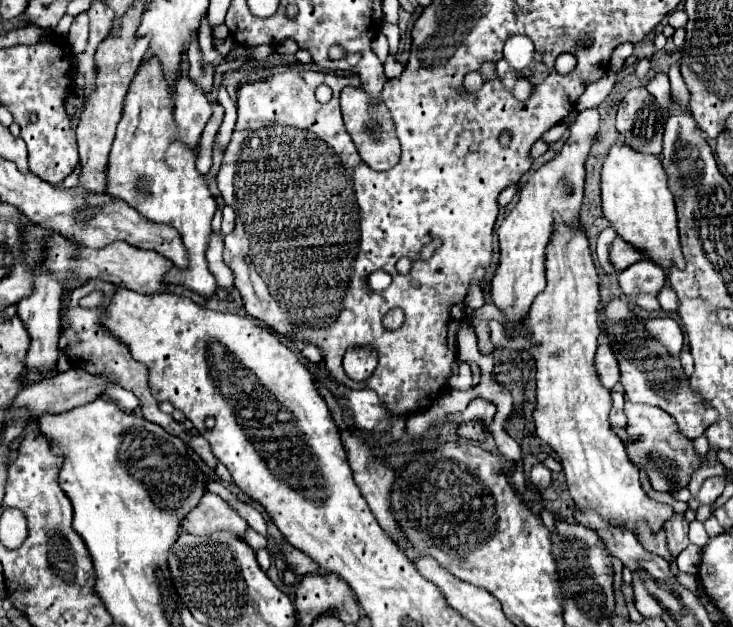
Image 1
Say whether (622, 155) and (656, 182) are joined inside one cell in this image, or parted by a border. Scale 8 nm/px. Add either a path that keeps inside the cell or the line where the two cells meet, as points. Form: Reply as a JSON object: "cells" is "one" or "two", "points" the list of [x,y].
{"cells":"one","points":[[652,184]]}

